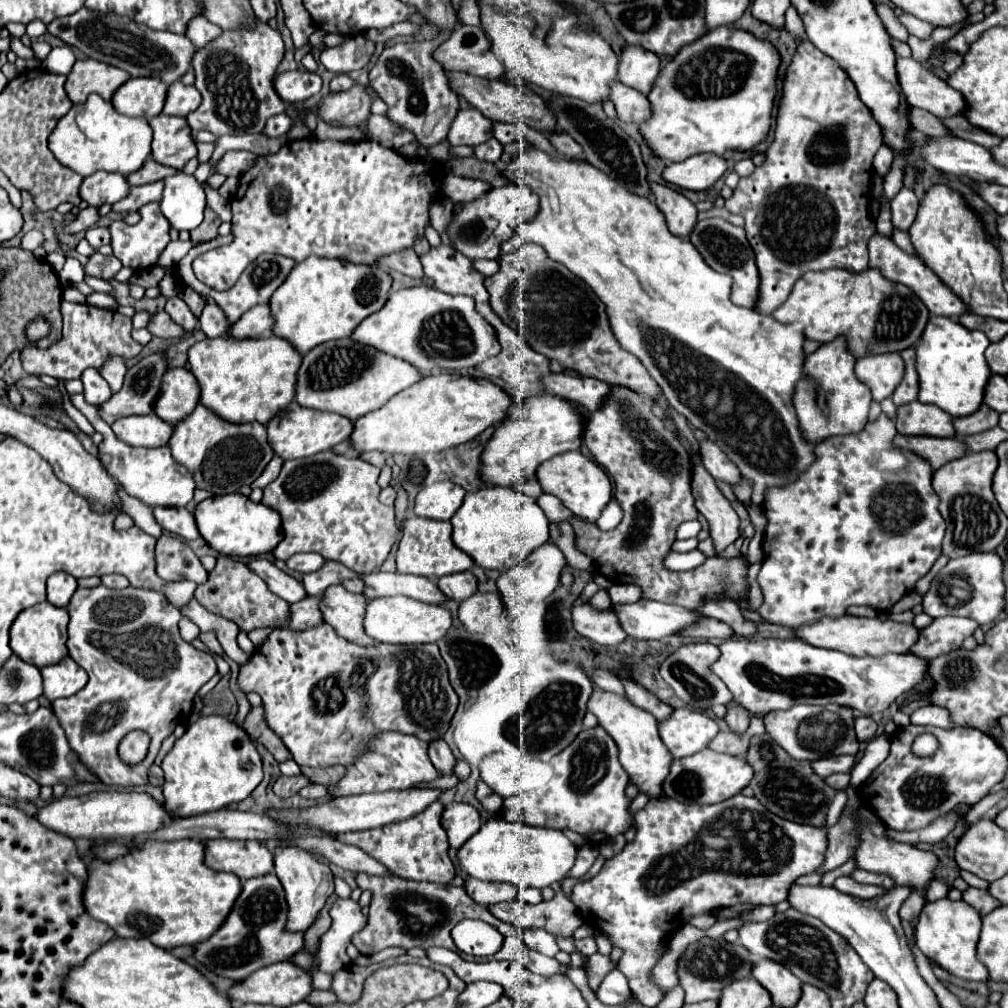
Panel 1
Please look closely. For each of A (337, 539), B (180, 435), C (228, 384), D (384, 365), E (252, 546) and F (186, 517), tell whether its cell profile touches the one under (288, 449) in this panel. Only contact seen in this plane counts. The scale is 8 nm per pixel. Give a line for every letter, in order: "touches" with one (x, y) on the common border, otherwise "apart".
A: touches (308, 456)
B: touches (269, 441)
C: touches (279, 412)
D: touches (323, 410)
E: apart
F: apart

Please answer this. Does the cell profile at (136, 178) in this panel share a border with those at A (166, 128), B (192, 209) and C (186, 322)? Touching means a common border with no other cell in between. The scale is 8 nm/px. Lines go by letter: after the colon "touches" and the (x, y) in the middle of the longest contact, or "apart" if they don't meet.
A: touches (163, 164)
B: touches (172, 175)
C: apart

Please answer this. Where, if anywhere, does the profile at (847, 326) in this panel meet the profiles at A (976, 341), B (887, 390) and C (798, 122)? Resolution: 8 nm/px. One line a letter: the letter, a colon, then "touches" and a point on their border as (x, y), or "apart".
A: touches (922, 331)
B: touches (878, 355)
C: touches (817, 270)

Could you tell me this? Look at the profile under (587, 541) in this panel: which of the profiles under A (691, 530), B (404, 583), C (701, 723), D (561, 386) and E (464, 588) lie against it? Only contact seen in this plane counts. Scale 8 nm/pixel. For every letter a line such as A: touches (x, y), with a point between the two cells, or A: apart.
A: touches (679, 524)
B: apart
C: apart
D: touches (602, 401)
E: apart

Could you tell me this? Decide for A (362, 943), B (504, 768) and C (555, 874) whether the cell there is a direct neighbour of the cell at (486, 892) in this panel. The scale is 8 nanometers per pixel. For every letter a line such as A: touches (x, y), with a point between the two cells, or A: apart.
A: touches (472, 899)
B: apart
C: touches (488, 881)

